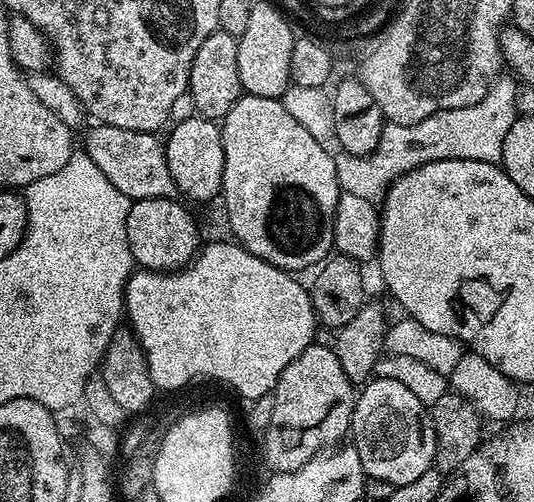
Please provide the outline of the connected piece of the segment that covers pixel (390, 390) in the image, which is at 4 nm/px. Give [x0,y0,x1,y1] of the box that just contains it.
[350,378,435,485]

